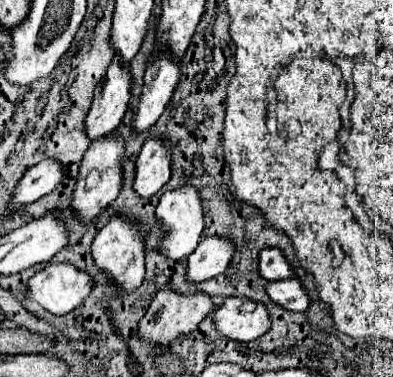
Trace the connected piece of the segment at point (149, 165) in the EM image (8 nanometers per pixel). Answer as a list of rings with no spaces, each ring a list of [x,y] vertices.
[[[148,138],[136,158],[134,192],[140,198],[152,198],[170,180],[170,148],[160,138]]]

